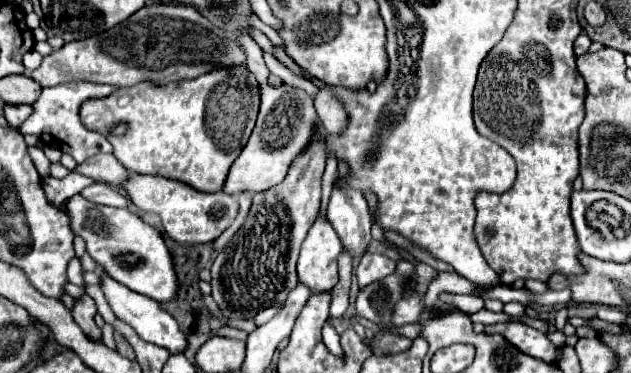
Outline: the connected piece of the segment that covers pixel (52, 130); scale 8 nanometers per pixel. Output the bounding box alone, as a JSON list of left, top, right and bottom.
[20,82,114,164]

